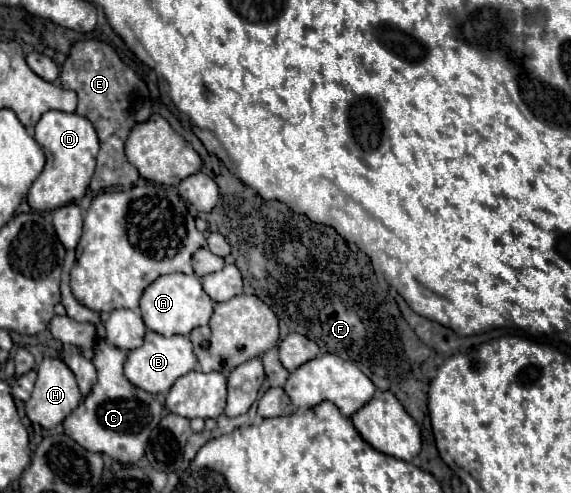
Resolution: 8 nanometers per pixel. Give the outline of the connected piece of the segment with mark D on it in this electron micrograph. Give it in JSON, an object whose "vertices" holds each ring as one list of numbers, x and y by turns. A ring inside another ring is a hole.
{"vertices":[[49,110,41,116,41,120,35,126,35,140,43,148,47,164,27,194,29,206,39,212,55,210,63,204,69,204,85,196,95,170,95,156,99,152,99,140,93,124,75,112,69,114,69,112]]}

